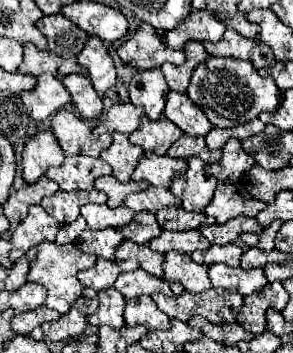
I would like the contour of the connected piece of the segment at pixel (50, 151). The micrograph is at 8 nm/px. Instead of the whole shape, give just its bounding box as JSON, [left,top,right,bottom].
[23,131,63,183]

